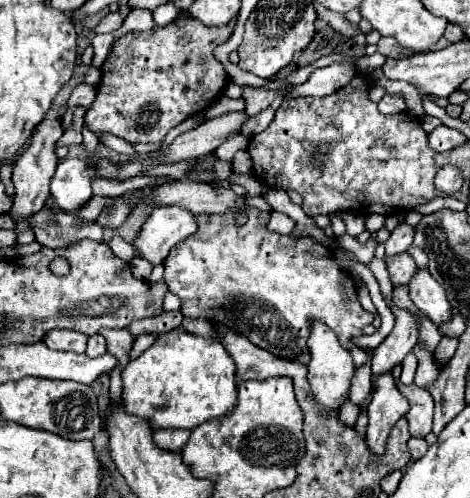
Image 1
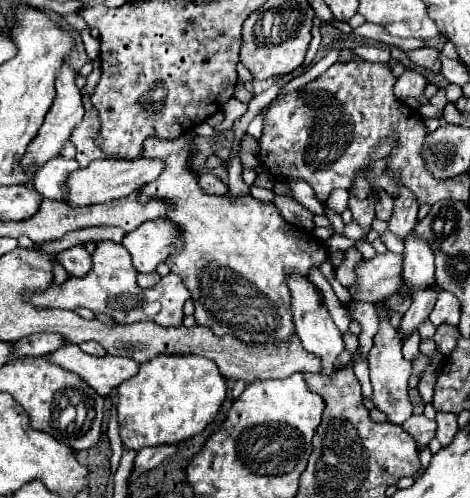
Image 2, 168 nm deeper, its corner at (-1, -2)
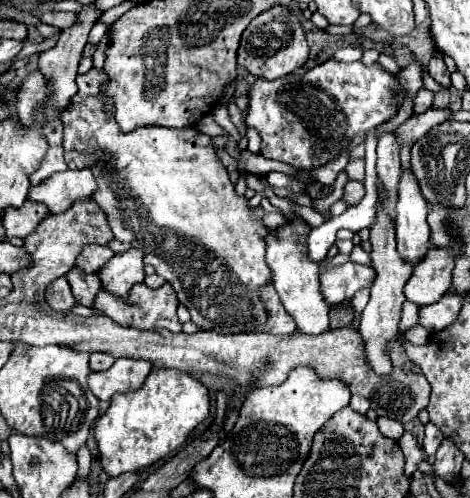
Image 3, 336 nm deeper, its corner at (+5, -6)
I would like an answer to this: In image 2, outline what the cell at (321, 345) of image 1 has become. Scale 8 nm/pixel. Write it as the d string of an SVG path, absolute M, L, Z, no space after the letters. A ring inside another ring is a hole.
M291 276L289 278L289 288L291 288L291 314L293 314L293 322L295 322L295 328L297 328L297 336L301 338L303 348L309 354L315 354L317 358L321 358L321 366L323 366L321 374L323 376L335 374L335 370L337 370L335 364L339 360L339 354L345 350L341 332L333 324L329 312L321 306L319 292L315 290L315 286L311 286L311 282L307 282L301 276Z

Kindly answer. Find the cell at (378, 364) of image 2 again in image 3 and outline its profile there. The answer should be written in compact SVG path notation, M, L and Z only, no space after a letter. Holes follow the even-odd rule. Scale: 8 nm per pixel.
M377 180L377 214L373 224L369 226L369 242L373 246L371 250L371 258L373 258L373 268L377 272L375 282L371 286L371 298L369 304L365 306L361 320L359 320L359 332L365 340L365 352L367 352L367 360L373 368L373 372L377 374L389 374L391 372L391 360L385 354L385 344L395 340L399 336L399 312L401 312L401 304L405 302L405 294L403 294L403 286L407 284L413 266L409 266L409 262L405 262L399 254L397 254L397 242L395 242L395 224L393 220L389 220L389 216L385 214L385 210L381 210L381 182Z

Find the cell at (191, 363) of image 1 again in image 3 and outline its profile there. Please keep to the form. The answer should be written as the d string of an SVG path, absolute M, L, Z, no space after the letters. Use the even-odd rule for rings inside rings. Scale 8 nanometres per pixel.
M153 368L145 384L129 394L115 394L107 412L101 414L95 422L95 440L99 448L99 460L107 476L119 476L125 472L139 472L155 464L157 460L165 458L167 454L179 450L185 440L191 436L191 432L209 416L209 392L207 388L195 380L189 372L179 370L165 370L165 368Z

